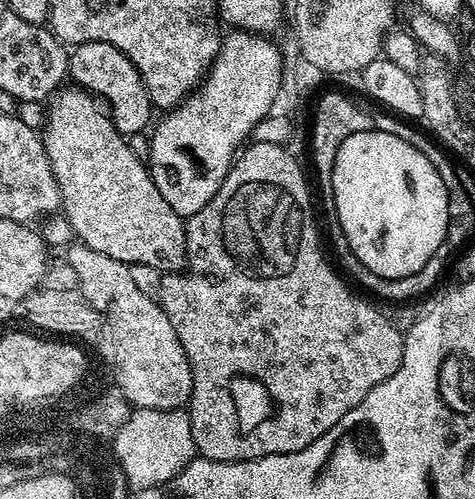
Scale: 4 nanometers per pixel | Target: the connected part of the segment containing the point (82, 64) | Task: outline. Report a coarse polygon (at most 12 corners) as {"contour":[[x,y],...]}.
{"contour":[[102,40],[76,45],[74,85],[105,101],[122,136],[155,109],[127,54]]}

